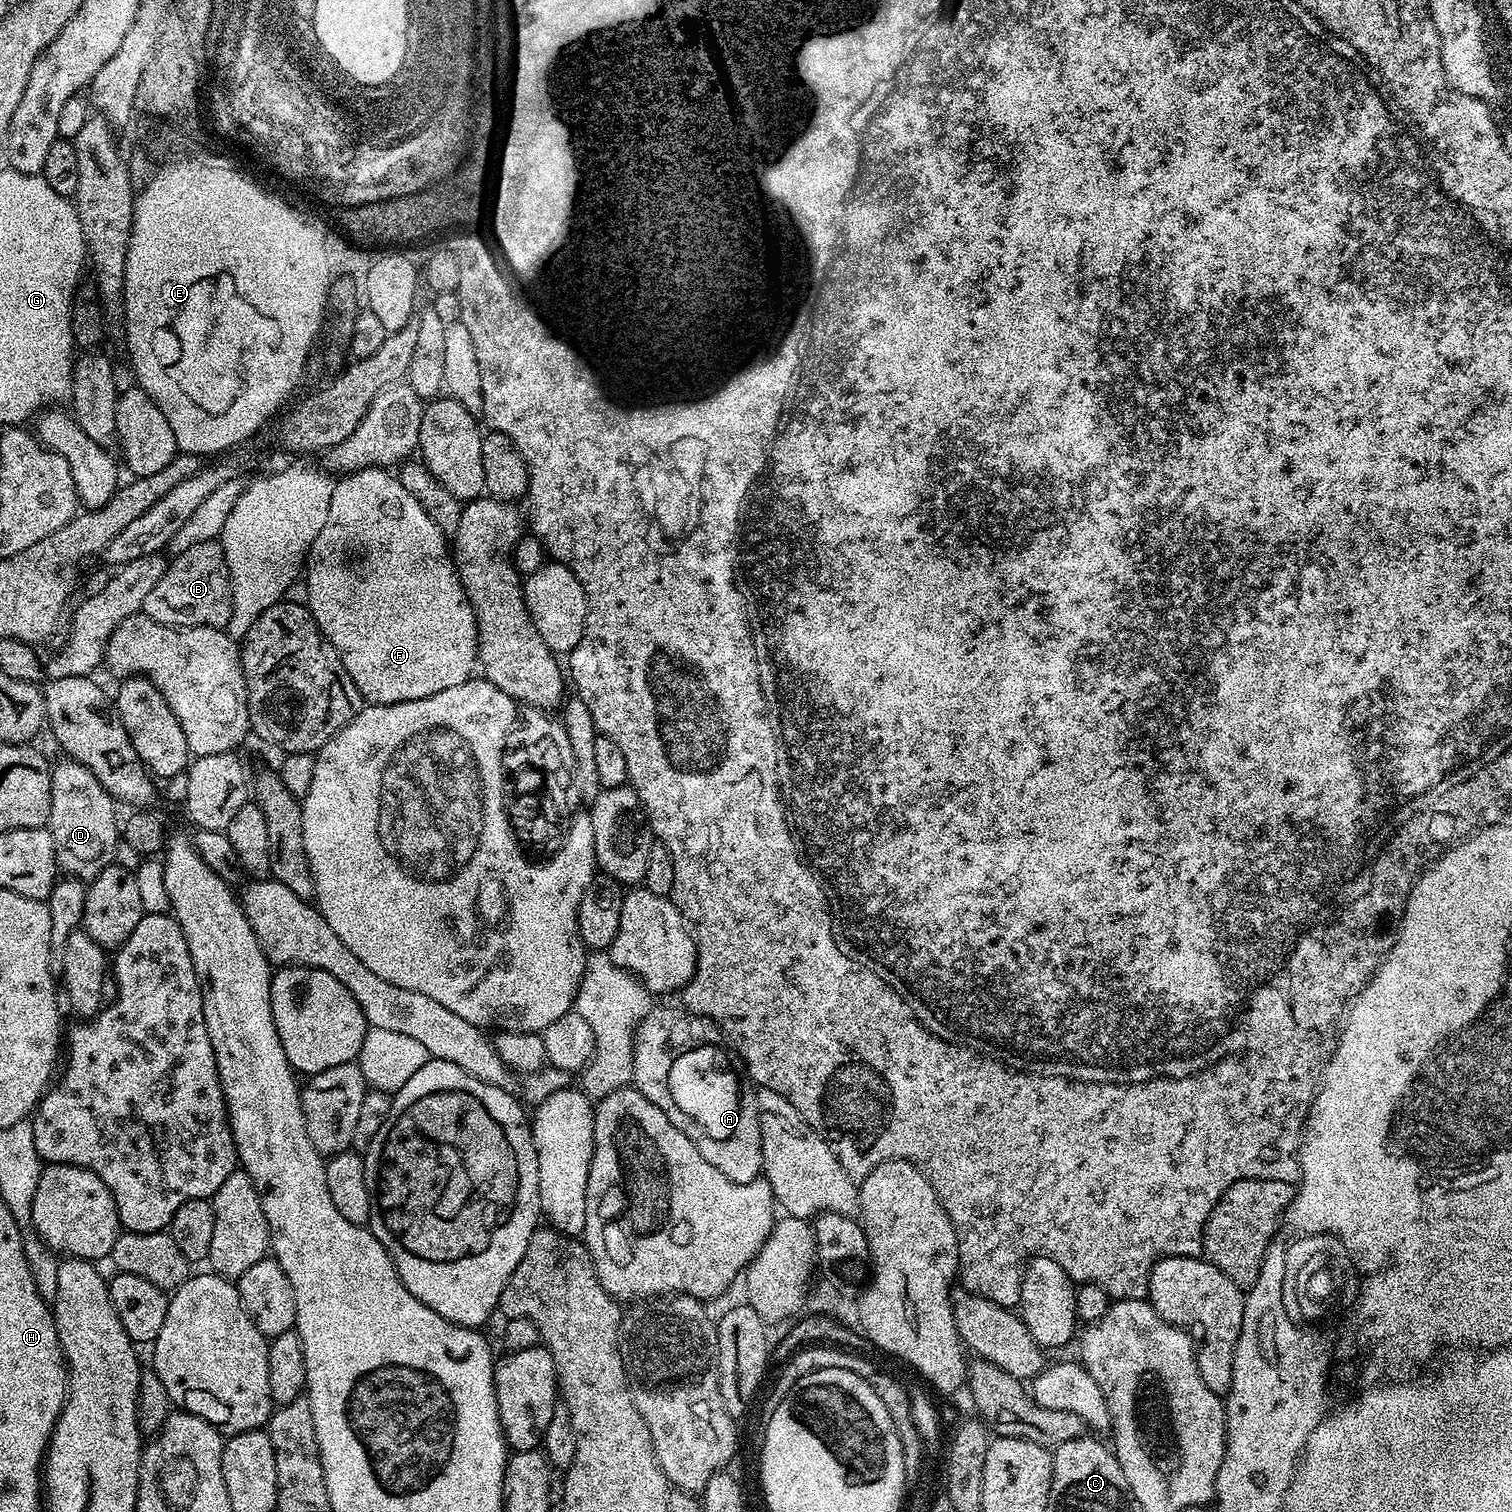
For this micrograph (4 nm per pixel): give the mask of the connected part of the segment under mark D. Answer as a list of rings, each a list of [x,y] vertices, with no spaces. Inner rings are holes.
[[[61,759],[52,769],[52,817],[47,827],[54,838],[59,871],[91,882],[118,856],[118,816],[116,820],[111,808],[114,799],[88,767],[76,760]]]

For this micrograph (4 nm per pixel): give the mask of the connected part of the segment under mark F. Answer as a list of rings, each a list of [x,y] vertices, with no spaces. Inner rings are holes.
[[[364,468],[360,472],[350,472],[341,475],[339,479],[335,481],[335,488],[330,498],[329,513],[326,516],[326,522],[322,530],[319,531],[318,536],[314,538],[312,548],[307,552],[306,559],[306,576],[308,572],[308,600],[306,599],[306,607],[312,611],[312,616],[316,619],[316,625],[319,626],[321,632],[324,633],[324,639],[330,641],[332,645],[336,647],[336,652],[340,656],[342,666],[346,670],[348,679],[354,682],[354,686],[358,686],[361,696],[364,697],[365,701],[369,705],[374,704],[401,704],[402,702],[410,702],[411,700],[421,700],[427,696],[433,696],[438,694],[442,690],[450,690],[450,686],[458,686],[462,682],[466,682],[474,672],[474,660],[473,660],[473,645],[470,643],[470,621],[473,619],[472,607],[468,605],[468,599],[464,593],[464,588],[460,585],[460,575],[456,573],[456,565],[450,559],[450,548],[446,543],[446,537],[443,532],[438,530],[438,526],[434,526],[434,522],[426,514],[426,510],[422,510],[422,506],[415,500],[412,495],[401,486],[399,479],[395,475],[391,476],[391,471],[383,468]]]

